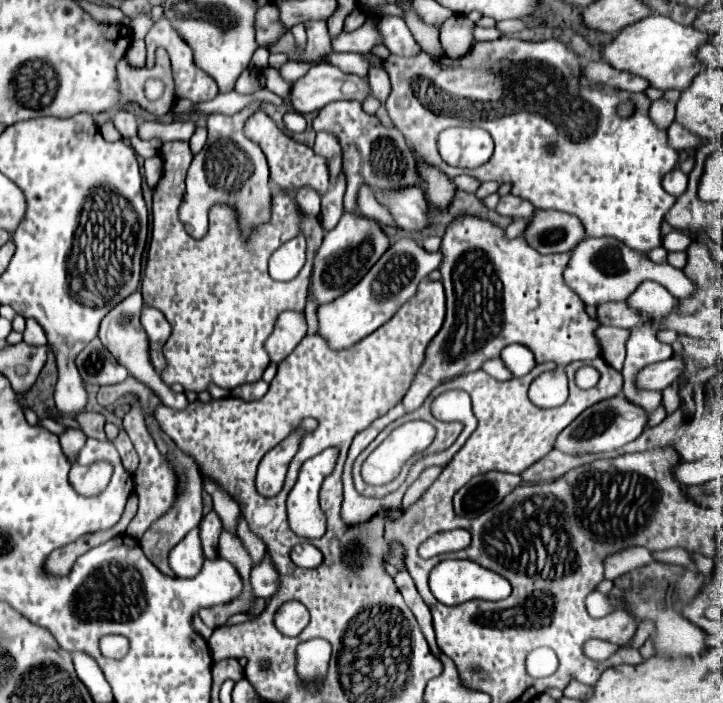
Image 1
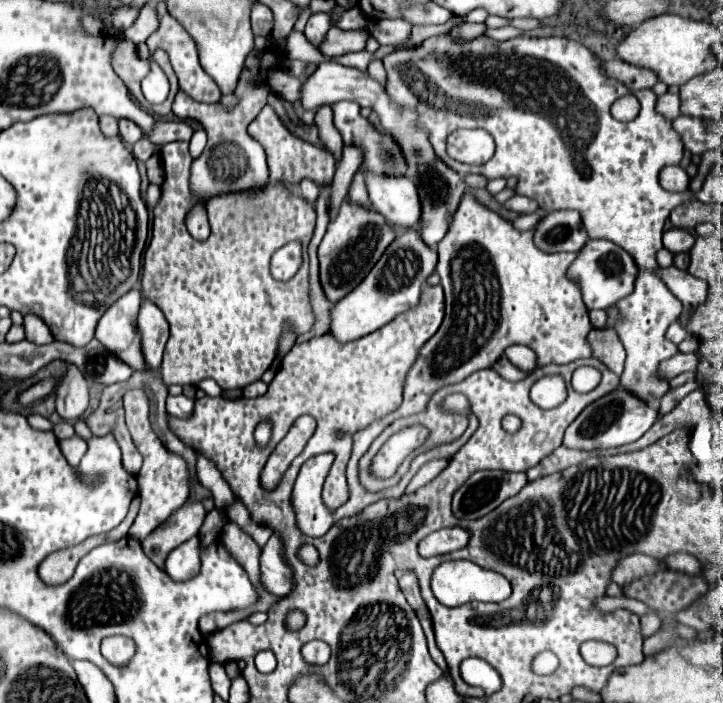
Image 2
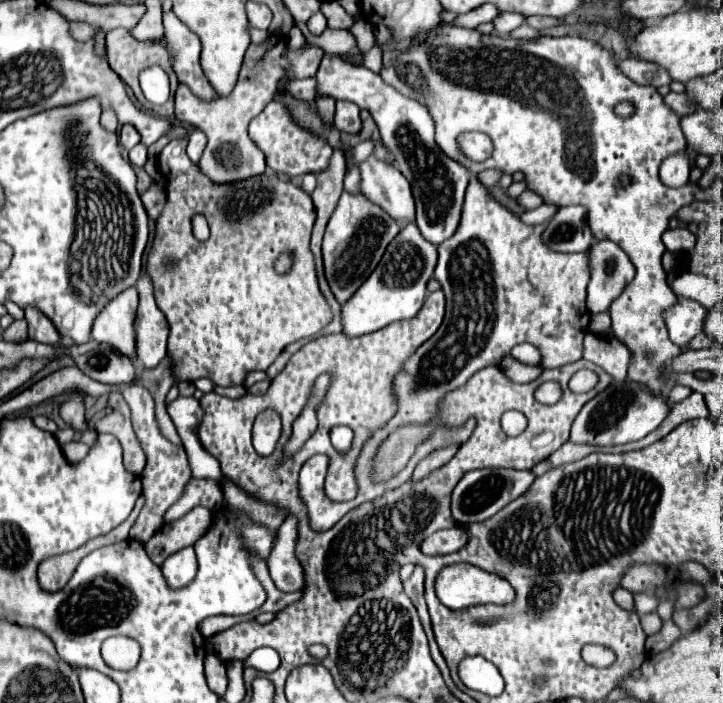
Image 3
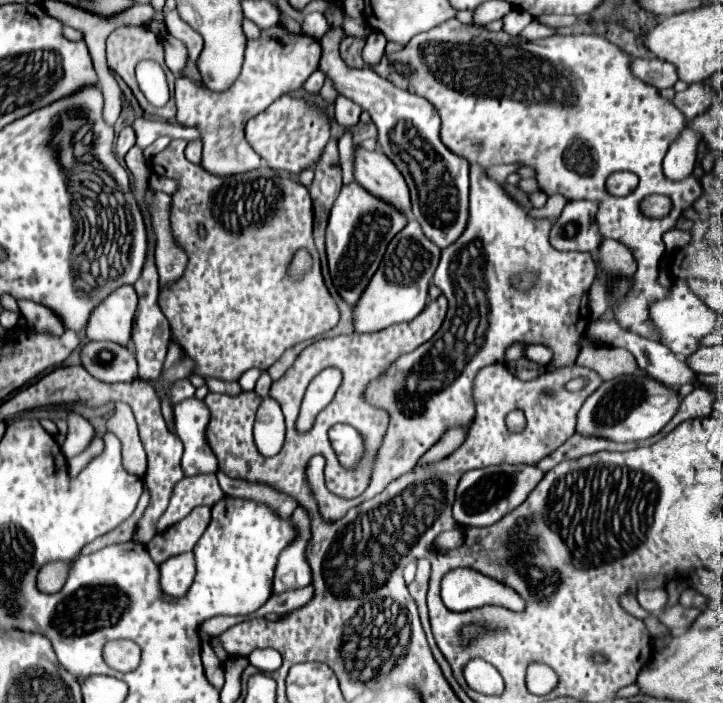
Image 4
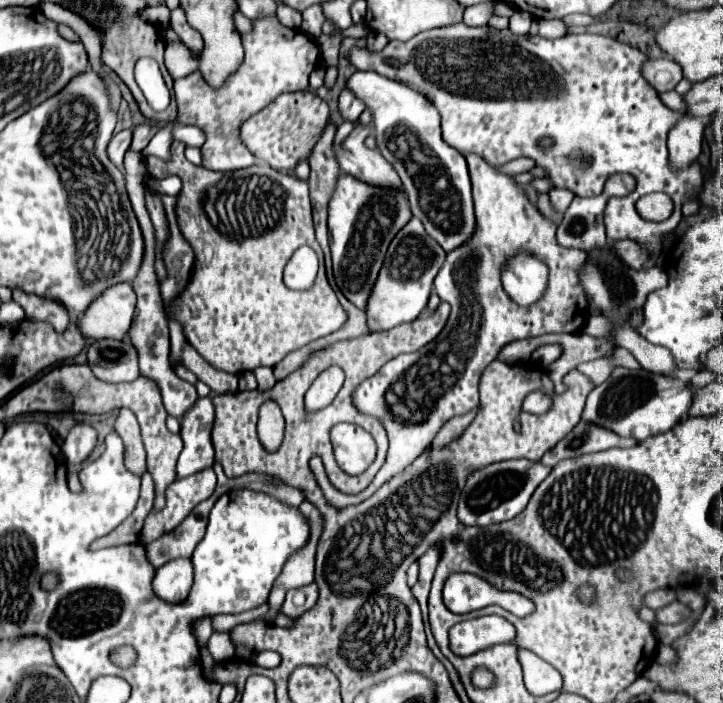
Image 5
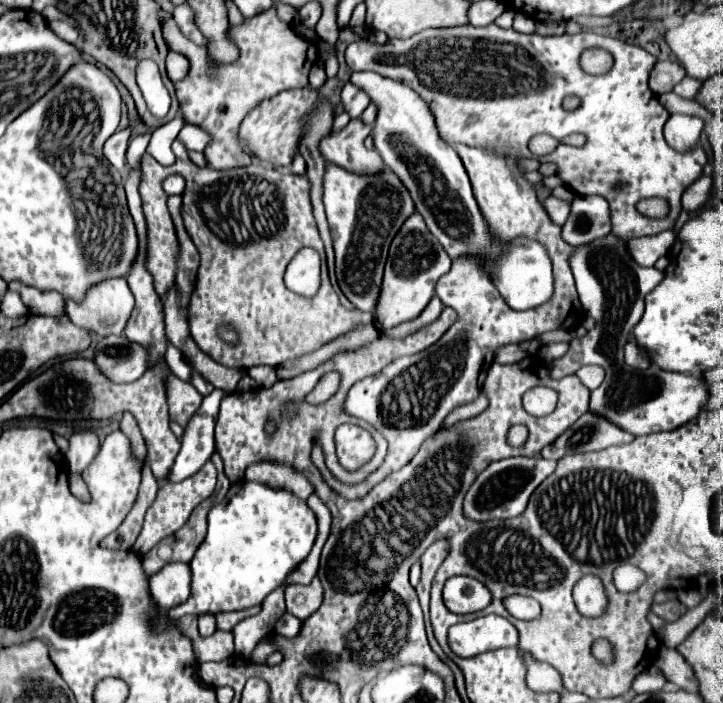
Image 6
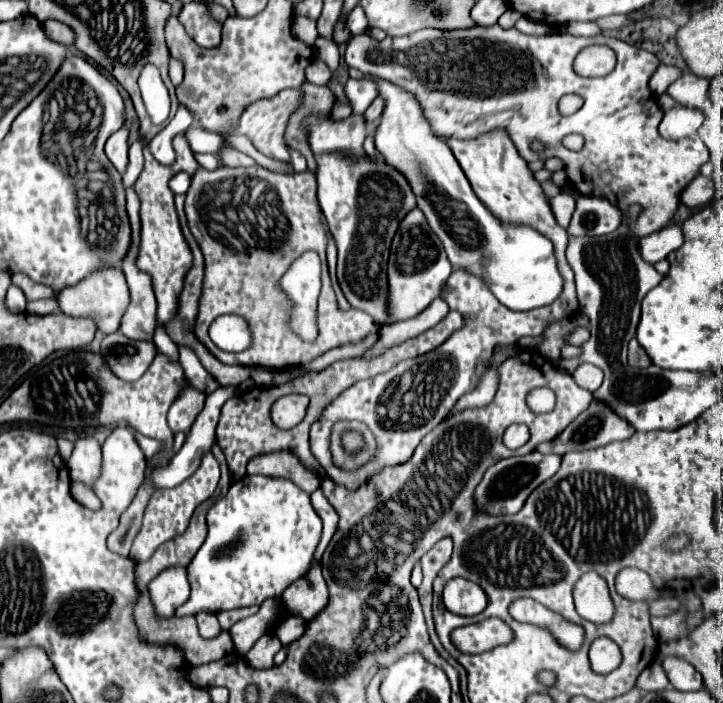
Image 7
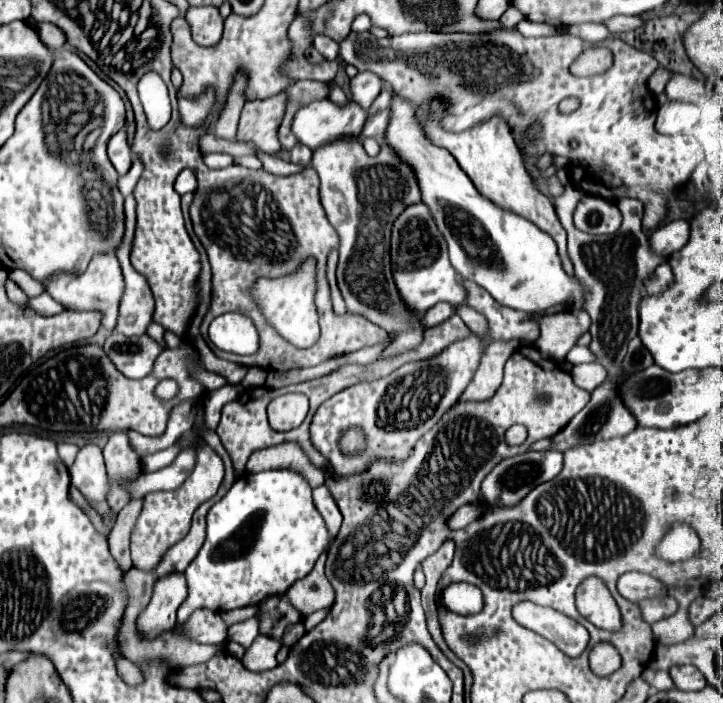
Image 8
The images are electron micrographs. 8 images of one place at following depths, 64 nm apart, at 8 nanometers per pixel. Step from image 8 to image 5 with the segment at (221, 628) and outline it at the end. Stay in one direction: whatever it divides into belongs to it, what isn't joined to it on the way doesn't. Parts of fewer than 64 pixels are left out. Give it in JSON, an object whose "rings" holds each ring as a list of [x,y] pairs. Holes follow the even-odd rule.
{"rings":[[[210,617],[201,618],[194,625],[194,634],[199,645],[204,645],[208,641],[213,632],[214,630],[212,628]]]}

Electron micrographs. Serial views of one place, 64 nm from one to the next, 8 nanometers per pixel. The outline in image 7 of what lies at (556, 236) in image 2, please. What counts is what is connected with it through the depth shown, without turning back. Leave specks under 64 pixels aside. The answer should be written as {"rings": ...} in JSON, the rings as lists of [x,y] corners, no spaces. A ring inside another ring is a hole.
{"rings":[[[578,196],[576,210],[570,226],[566,228],[570,238],[580,236],[604,236],[614,232],[622,222],[622,212],[600,196]]]}

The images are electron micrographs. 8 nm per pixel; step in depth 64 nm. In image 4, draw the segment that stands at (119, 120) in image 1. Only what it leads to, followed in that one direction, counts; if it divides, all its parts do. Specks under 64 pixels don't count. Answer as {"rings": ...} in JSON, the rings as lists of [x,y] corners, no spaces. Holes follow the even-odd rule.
{"rings":[[[126,126],[126,128],[120,132],[118,140],[116,140],[116,154],[118,154],[118,158],[124,158],[124,154],[126,154],[134,144],[136,144],[136,134],[134,134],[134,130],[132,130],[130,126]]]}

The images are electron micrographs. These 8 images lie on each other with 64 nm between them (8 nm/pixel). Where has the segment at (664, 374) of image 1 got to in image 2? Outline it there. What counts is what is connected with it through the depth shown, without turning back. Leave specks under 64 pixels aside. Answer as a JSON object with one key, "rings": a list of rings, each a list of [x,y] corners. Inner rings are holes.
{"rings":[[[678,352],[676,356],[664,360],[664,362],[658,366],[658,372],[660,372],[660,376],[662,376],[664,380],[670,382],[674,376],[678,376],[678,374],[682,374],[682,372],[696,370],[696,366],[698,366],[696,354],[680,354],[680,352]]]}

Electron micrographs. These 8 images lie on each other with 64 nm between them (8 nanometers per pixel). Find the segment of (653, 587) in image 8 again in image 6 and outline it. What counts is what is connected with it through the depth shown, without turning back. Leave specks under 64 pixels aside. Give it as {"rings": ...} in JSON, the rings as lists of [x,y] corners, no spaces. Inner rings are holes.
{"rings":[[[622,564],[620,568],[614,570],[614,584],[620,592],[632,592],[644,584],[644,572],[638,570],[636,566]]]}

